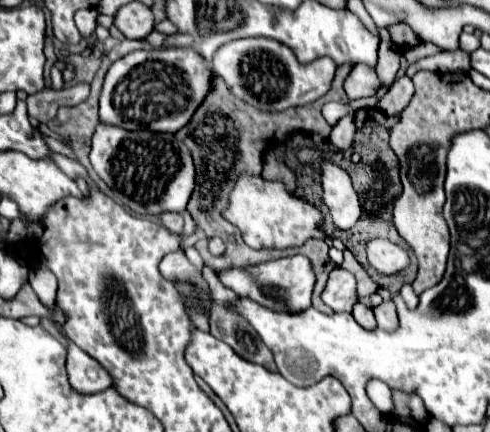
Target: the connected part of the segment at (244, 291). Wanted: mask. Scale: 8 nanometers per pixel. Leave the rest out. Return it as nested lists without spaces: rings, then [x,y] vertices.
[[[293,255],[293,257],[281,257],[275,261],[249,265],[249,267],[231,267],[221,269],[217,273],[217,279],[233,289],[239,297],[247,297],[267,309],[283,311],[283,313],[301,313],[311,307],[311,293],[315,285],[315,273],[311,269],[311,261],[305,255]]]

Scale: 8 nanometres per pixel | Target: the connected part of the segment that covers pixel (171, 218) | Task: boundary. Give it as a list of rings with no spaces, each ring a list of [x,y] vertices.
[[[163,213],[161,221],[171,233],[181,233],[183,231],[183,217],[181,217],[181,213]]]

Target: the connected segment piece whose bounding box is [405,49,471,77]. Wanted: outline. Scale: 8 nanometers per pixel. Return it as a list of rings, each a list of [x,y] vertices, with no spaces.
[[[461,49],[444,51],[412,64],[405,75],[413,77],[422,69],[441,73],[467,73],[471,69],[470,55]]]

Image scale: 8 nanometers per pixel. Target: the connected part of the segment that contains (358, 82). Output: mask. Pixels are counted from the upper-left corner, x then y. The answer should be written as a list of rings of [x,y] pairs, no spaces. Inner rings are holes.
[[[355,65],[355,69],[349,73],[345,81],[345,91],[349,99],[363,99],[363,97],[373,97],[381,87],[381,81],[375,73],[375,69],[367,65]]]

